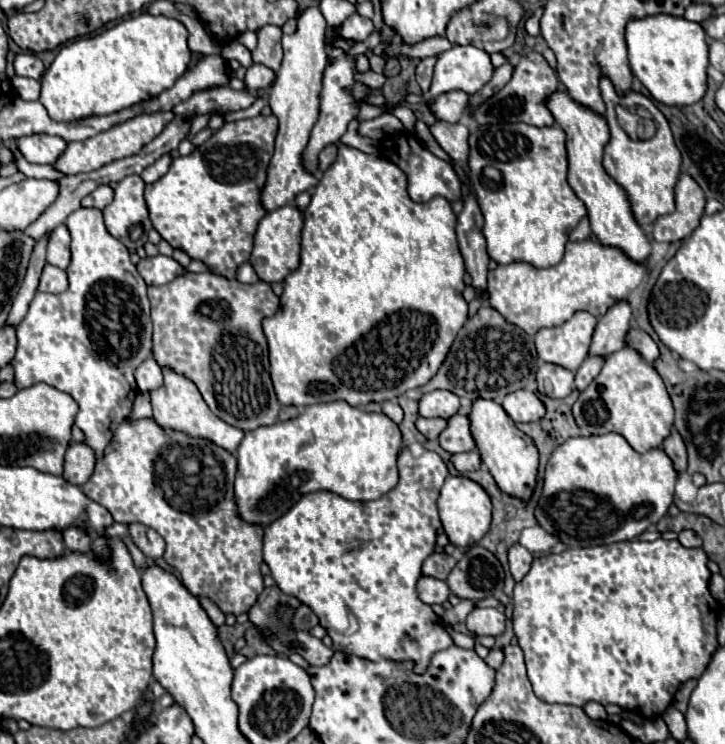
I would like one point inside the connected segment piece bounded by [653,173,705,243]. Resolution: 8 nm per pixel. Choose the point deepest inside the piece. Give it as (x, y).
(690, 200)

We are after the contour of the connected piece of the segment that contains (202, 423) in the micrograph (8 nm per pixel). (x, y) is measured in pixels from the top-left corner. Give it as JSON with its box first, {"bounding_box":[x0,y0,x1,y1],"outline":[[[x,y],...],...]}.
{"bounding_box":[151,369,243,453],"outline":[[[163,369],[163,387],[151,391],[151,403],[153,403],[153,419],[157,421],[159,427],[163,429],[175,429],[181,433],[187,433],[189,437],[199,437],[199,439],[207,439],[223,449],[227,449],[229,453],[235,453],[241,439],[243,439],[243,431],[235,429],[231,425],[227,425],[225,421],[221,421],[219,417],[215,417],[207,403],[203,401],[201,393],[197,391],[197,387],[183,375],[177,375],[173,371]]]}

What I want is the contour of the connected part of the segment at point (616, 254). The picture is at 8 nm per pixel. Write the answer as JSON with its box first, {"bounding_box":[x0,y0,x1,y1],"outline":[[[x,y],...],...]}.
{"bounding_box":[489,239,645,335],"outline":[[[591,239],[577,243],[569,241],[565,247],[565,257],[553,267],[535,269],[527,263],[511,263],[489,271],[489,305],[507,321],[521,327],[527,335],[535,335],[543,327],[565,323],[577,311],[603,317],[615,301],[627,299],[645,273],[645,265],[633,263],[615,247],[603,247]]]}

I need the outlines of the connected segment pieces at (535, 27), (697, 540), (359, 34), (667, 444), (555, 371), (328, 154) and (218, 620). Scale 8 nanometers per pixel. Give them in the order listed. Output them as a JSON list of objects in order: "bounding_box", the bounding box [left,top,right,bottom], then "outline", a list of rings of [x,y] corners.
[{"bounding_box":[525,9,543,35],"outline":[[[537,9],[531,17],[527,17],[527,21],[525,21],[525,29],[527,29],[529,35],[539,35],[539,19],[541,19],[542,15],[543,9]]]},{"bounding_box":[679,531,701,549],"outline":[[[681,531],[681,533],[679,533],[679,543],[681,543],[683,547],[693,547],[693,549],[697,549],[697,547],[701,547],[701,537],[695,535],[693,531]]]},{"bounding_box":[341,13,373,41],"outline":[[[353,13],[341,27],[341,37],[349,41],[365,41],[373,33],[373,23],[357,13]]]},{"bounding_box":[663,429,687,473],"outline":[[[673,429],[671,435],[663,441],[663,449],[673,459],[675,469],[679,473],[685,473],[685,467],[687,467],[687,449],[685,449],[685,443],[679,437],[679,431],[677,429]]]},{"bounding_box":[537,363,575,397],"outline":[[[541,363],[537,369],[539,393],[549,397],[567,397],[573,391],[573,379],[575,375],[559,365]]]},{"bounding_box":[319,145,337,171],"outline":[[[327,145],[327,149],[323,149],[323,153],[319,153],[319,171],[325,171],[337,155],[337,147],[335,145]]]},{"bounding_box":[199,597,225,627],"outline":[[[199,597],[201,599],[201,605],[203,605],[203,609],[207,611],[207,615],[211,617],[211,621],[217,625],[217,627],[221,627],[223,623],[225,623],[225,615],[209,601],[209,599],[205,599],[205,597]]]}]

